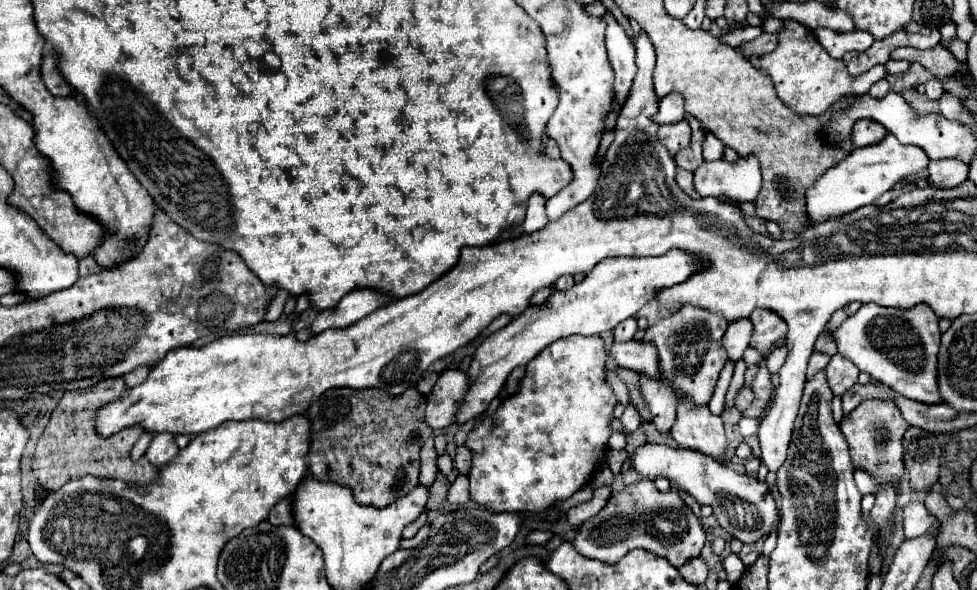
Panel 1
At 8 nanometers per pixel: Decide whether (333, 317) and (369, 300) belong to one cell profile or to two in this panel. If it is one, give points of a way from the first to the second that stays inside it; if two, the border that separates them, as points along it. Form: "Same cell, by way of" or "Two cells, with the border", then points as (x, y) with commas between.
Same cell, by way of (343, 315)

